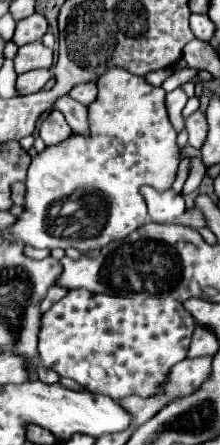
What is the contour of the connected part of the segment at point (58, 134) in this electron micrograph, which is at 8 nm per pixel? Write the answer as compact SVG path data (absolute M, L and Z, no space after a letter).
M53 110L53 112L43 120L39 134L41 134L41 138L43 138L43 142L45 142L47 146L57 146L57 144L69 140L73 132L71 132L71 128L67 126L63 114L61 114L59 110Z

